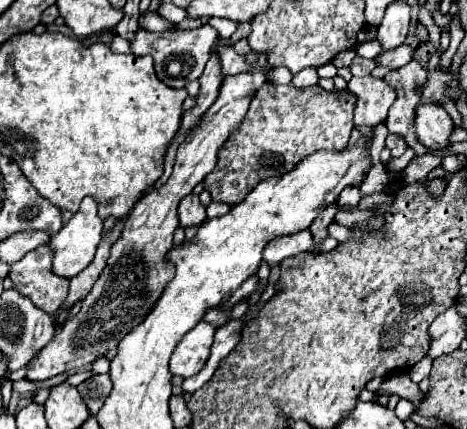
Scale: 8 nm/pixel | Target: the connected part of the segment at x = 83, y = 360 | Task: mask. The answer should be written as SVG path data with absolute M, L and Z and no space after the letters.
M252 51L248 53L248 61L254 65L254 71L224 79L220 95L216 103L204 113L200 127L194 129L178 147L176 165L170 179L160 189L152 189L142 197L142 201L138 201L138 205L122 225L120 237L110 249L104 271L100 273L92 291L84 297L80 311L72 319L68 319L62 331L54 335L50 345L46 345L40 355L30 361L24 379L44 381L64 371L88 367L90 363L106 355L106 351L118 347L122 337L126 337L126 333L130 333L134 325L140 325L146 319L146 313L150 313L154 301L158 301L162 289L170 283L170 277L174 277L174 265L166 265L166 253L170 253L170 249L174 247L172 235L180 225L176 213L178 203L182 201L182 197L190 195L192 189L200 181L204 181L204 177L216 167L218 149L246 117L248 105L256 89L266 83L266 73L270 69L266 63L266 55Z

